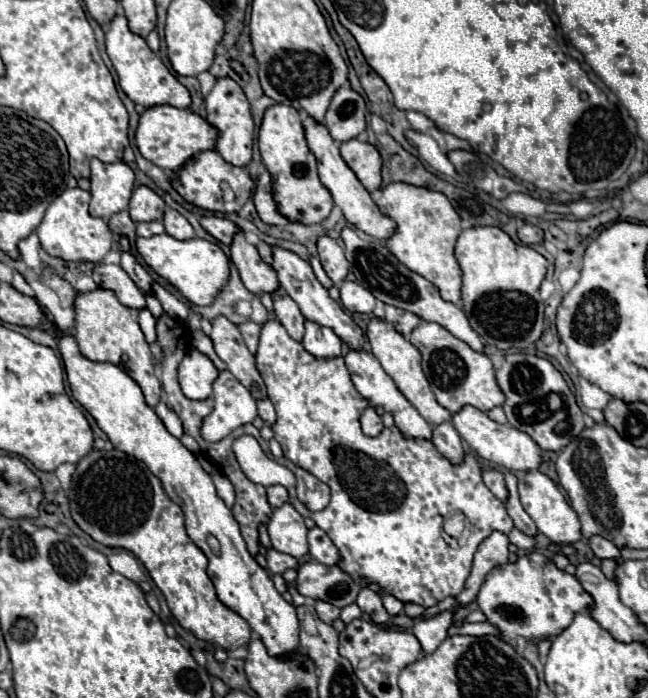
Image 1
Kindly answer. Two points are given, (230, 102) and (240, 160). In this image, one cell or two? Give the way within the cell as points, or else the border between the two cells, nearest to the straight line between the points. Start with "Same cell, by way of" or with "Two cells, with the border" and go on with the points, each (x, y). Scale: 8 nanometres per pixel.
Same cell, by way of (246, 112), (240, 149)

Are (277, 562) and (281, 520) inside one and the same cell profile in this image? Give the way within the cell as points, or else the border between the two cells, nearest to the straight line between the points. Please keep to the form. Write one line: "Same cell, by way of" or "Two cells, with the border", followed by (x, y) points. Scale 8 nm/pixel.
Two cells, with the border (273, 548), (276, 549), (276, 551), (280, 551), (280, 553), (287, 553), (288, 555), (292, 555), (292, 557), (295, 557), (300, 561)

